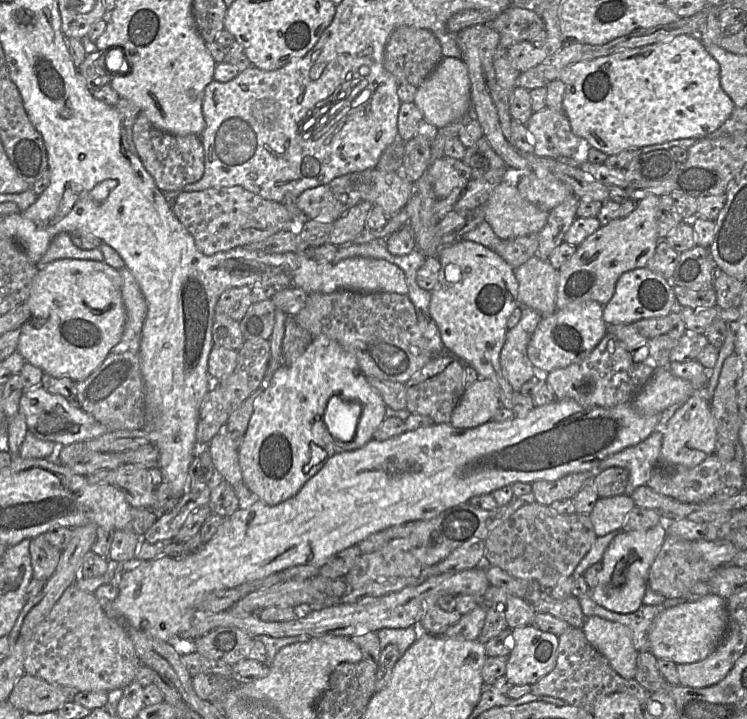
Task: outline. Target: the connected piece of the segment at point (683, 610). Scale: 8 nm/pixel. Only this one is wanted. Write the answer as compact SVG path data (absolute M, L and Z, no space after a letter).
M708 594L697 601L689 601L661 612L649 628L650 652L657 659L678 664L698 662L710 655L723 639L728 625L726 599Z

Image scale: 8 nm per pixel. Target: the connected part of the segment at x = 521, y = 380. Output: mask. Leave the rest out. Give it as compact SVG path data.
M521 309L521 318L515 327L508 329L499 357L502 374L515 392L520 392L522 385L534 376L527 345L541 319L535 310Z

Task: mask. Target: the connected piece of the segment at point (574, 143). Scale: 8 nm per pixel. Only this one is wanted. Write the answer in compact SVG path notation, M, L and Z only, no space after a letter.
M548 107L534 112L527 128L534 140L534 154L543 157L571 158L584 139L572 132L564 112Z

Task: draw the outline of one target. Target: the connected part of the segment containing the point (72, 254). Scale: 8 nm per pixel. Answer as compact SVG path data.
M59 233L53 238L46 252L35 265L38 270L41 270L50 262L64 258L104 261L98 247L90 250L78 248L68 233Z

